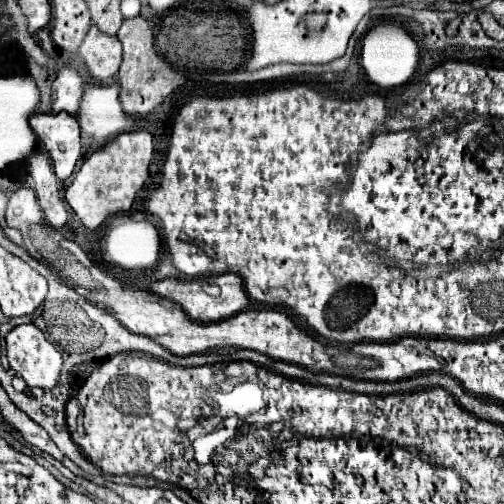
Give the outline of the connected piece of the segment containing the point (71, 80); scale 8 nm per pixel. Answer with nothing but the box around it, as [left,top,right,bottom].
[50,68,84,114]

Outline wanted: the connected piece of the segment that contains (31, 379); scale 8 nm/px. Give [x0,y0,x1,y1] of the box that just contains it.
[5,324,62,390]

